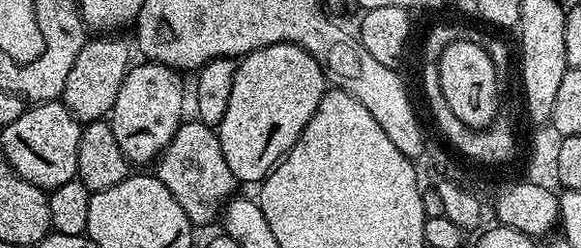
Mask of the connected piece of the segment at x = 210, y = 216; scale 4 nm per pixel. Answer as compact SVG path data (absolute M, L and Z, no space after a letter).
M199 120L188 121L181 121L170 144L160 153L154 173L170 188L170 196L178 200L193 227L200 228L221 217L225 202L237 193L238 183L230 164L226 164L226 156L222 156L219 133Z

